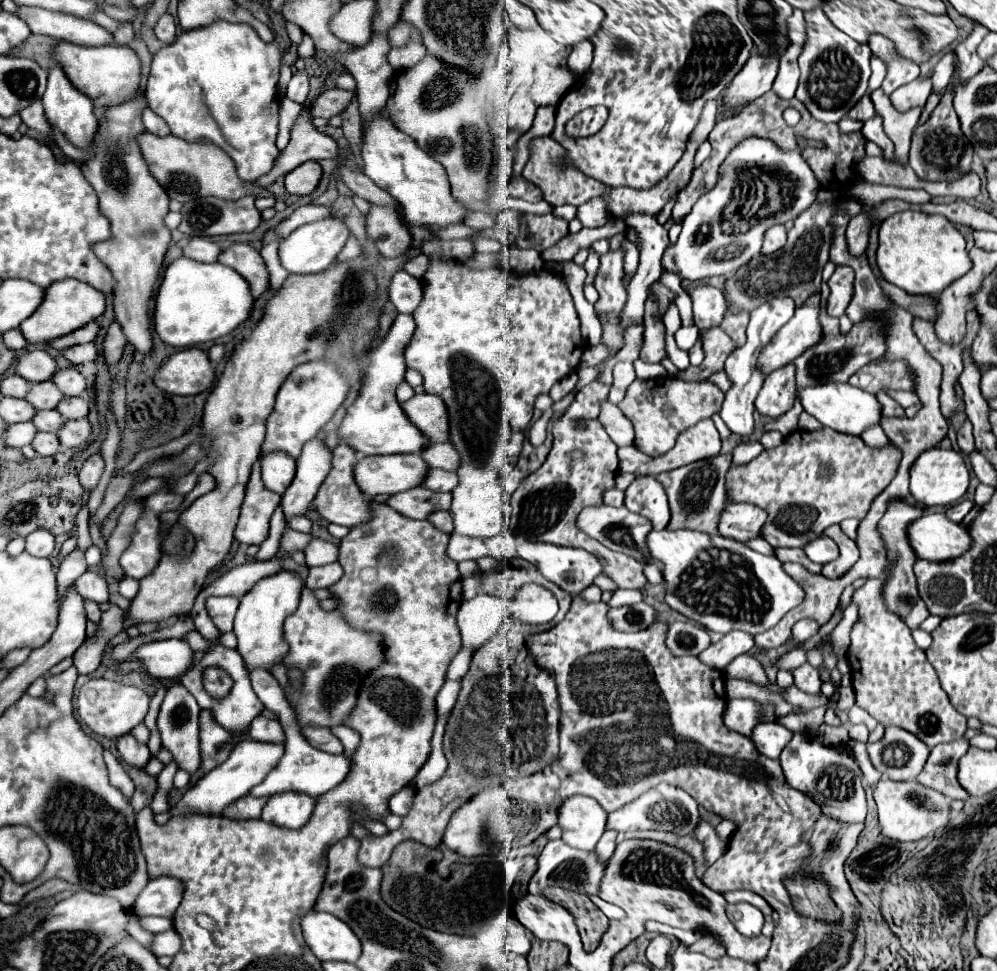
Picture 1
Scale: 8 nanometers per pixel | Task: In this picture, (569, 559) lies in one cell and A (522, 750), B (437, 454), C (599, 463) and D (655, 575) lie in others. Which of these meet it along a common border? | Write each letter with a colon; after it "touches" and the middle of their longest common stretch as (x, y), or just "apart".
A: touches (545, 578)
B: apart
C: touches (573, 547)
D: apart

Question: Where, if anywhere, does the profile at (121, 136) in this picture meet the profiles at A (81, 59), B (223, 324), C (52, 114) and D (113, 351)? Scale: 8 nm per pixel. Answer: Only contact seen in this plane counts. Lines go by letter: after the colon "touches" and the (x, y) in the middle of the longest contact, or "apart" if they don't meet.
A: touches (119, 104)
B: touches (151, 321)
C: touches (95, 138)
D: touches (121, 329)

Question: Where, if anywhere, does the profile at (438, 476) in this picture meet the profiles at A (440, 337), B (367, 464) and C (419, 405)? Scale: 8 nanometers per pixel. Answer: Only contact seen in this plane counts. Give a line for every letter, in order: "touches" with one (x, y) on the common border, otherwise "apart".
A: touches (458, 480)
B: touches (423, 475)
C: apart

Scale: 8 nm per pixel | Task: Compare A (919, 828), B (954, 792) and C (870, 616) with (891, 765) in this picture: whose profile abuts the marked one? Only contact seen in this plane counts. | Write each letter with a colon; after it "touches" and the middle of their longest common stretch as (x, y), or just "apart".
A: touches (898, 780)
B: touches (924, 764)
C: touches (911, 733)

